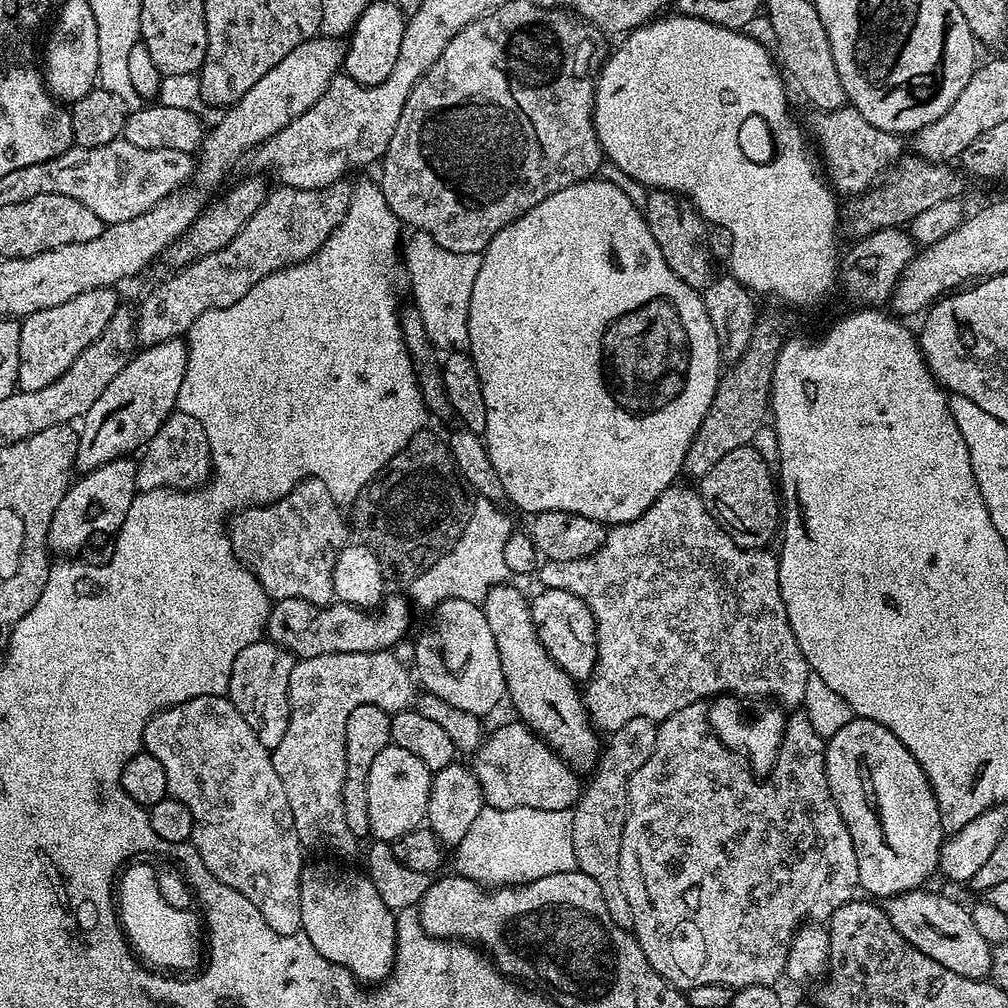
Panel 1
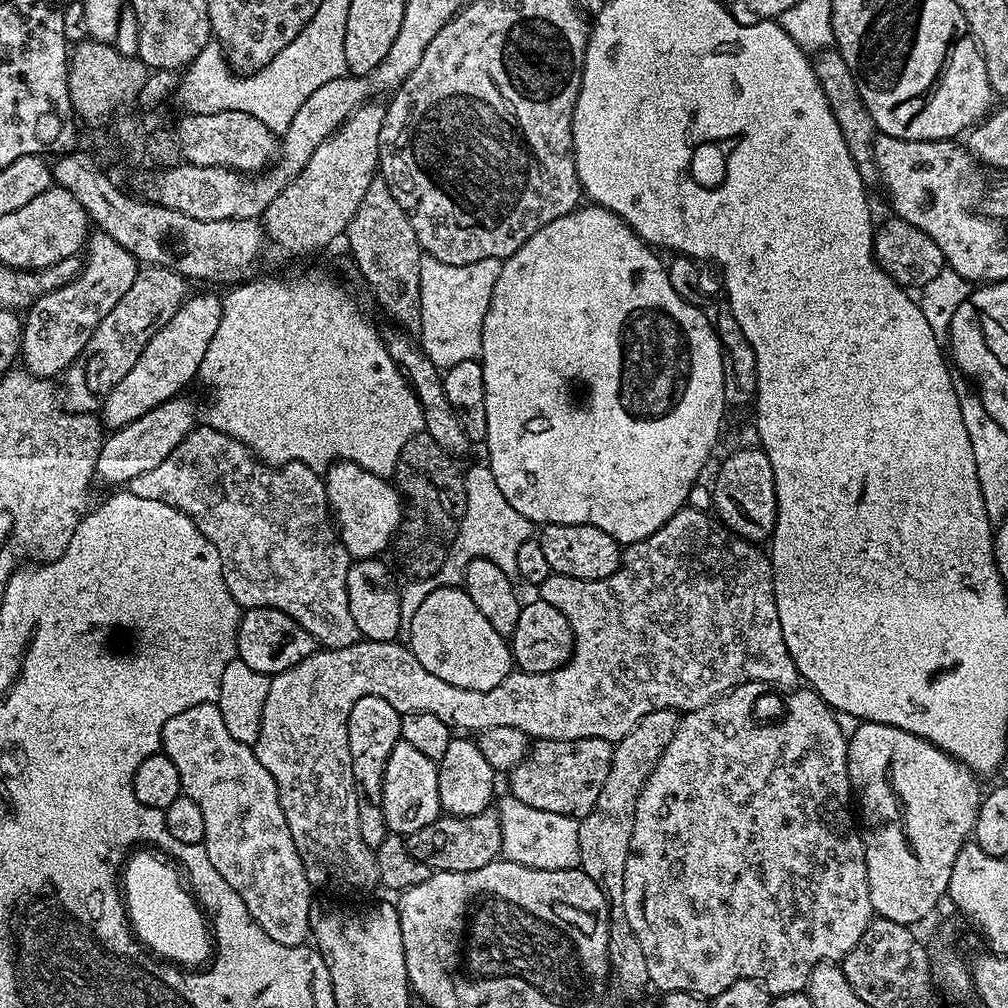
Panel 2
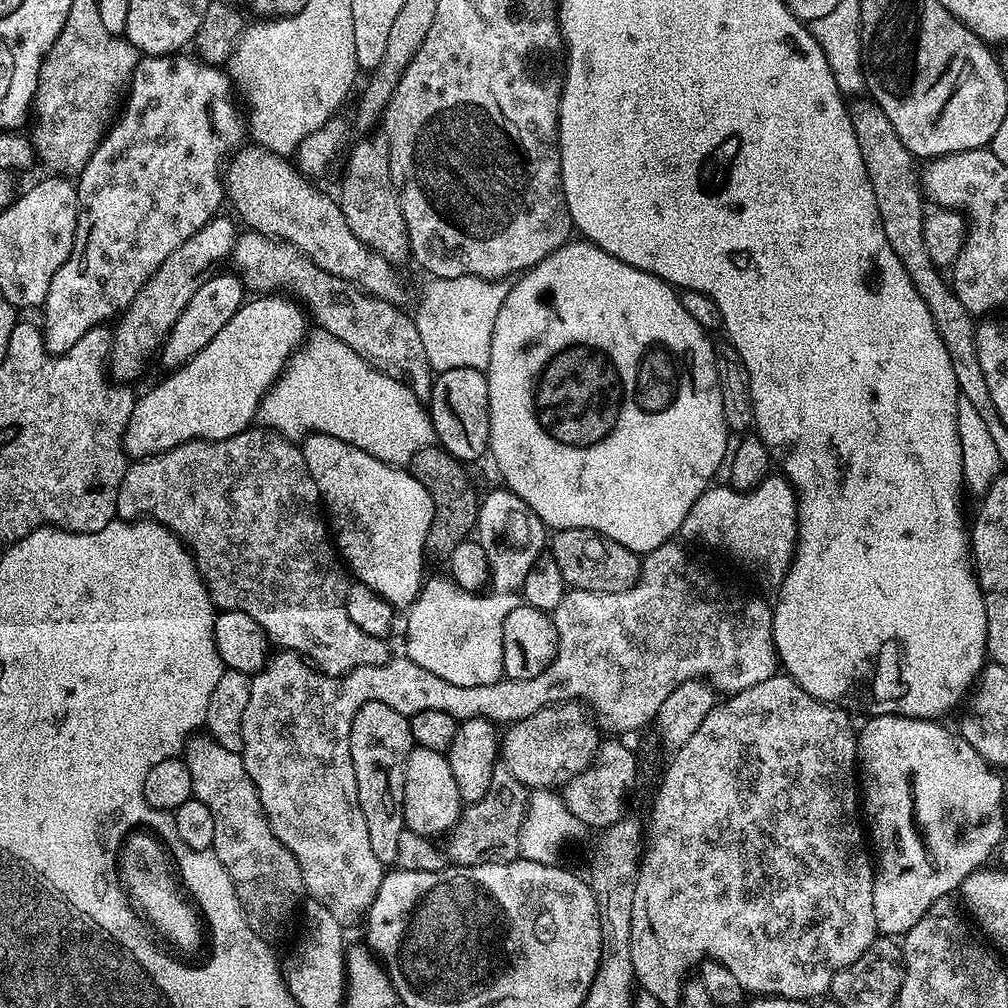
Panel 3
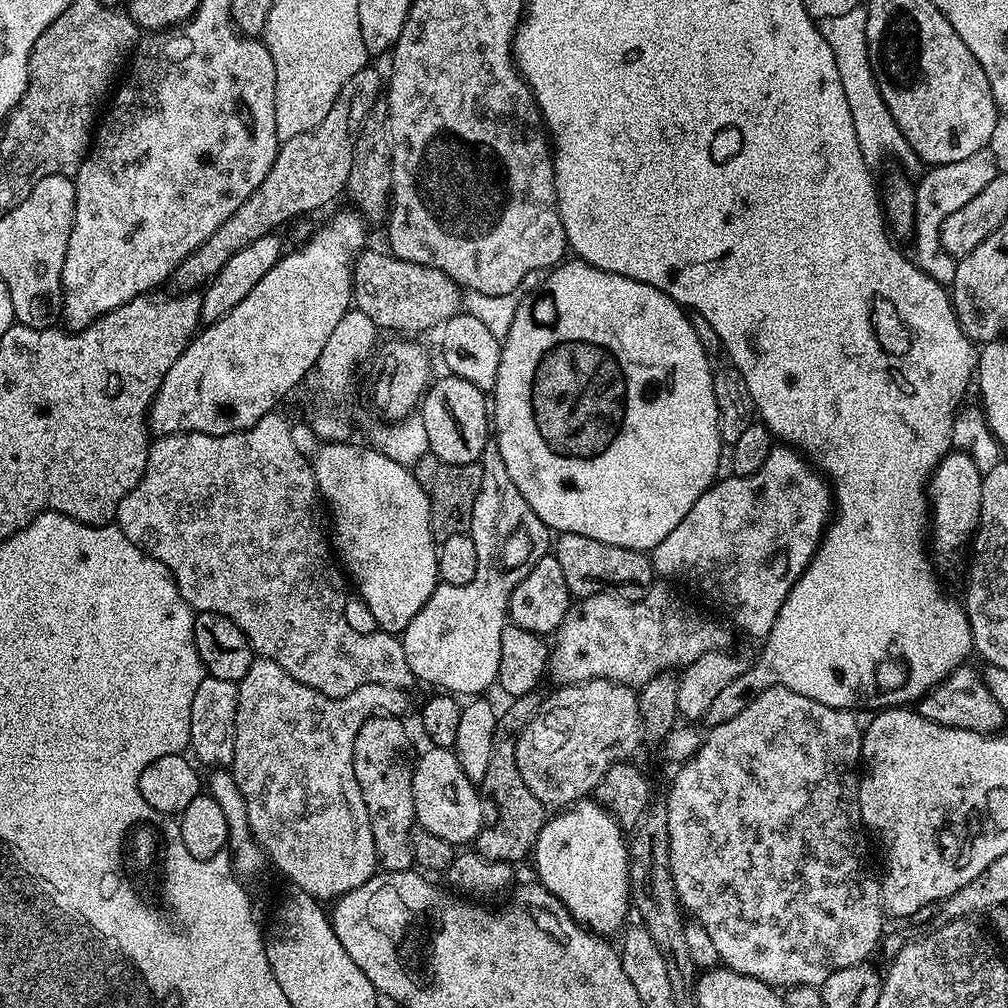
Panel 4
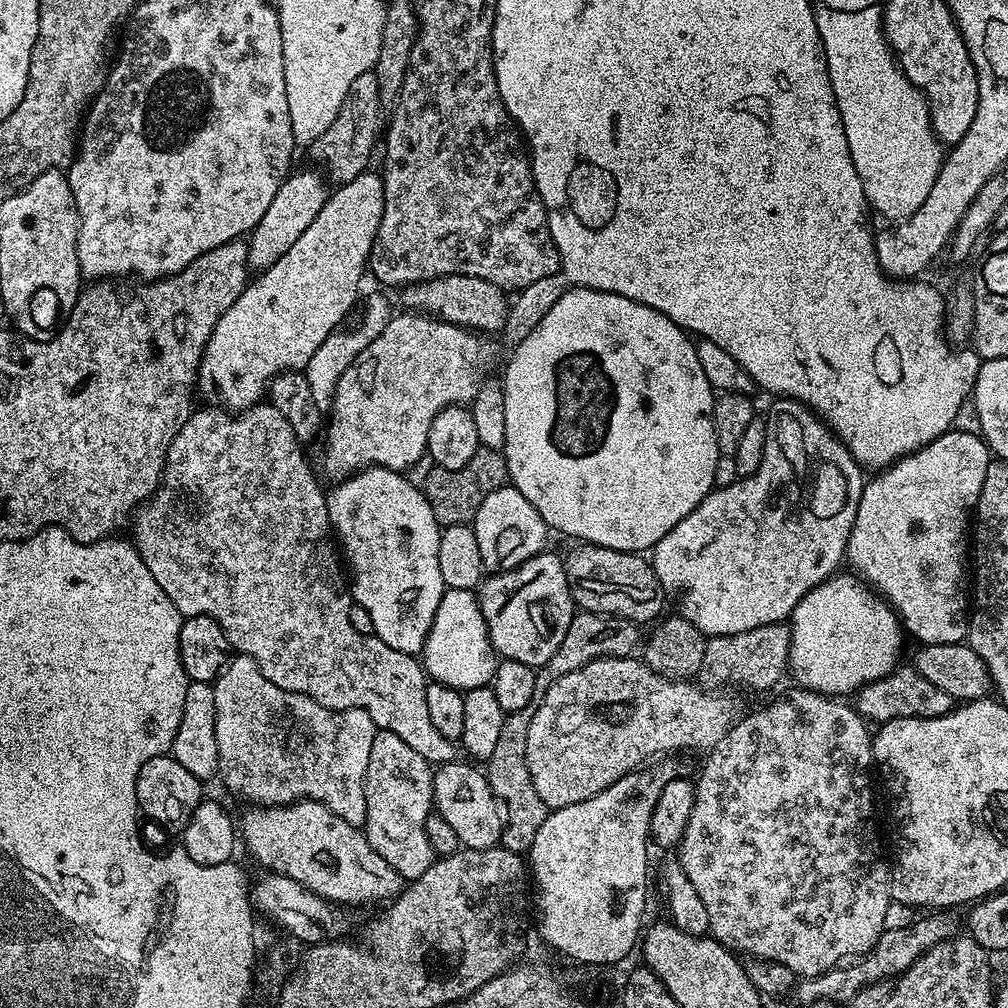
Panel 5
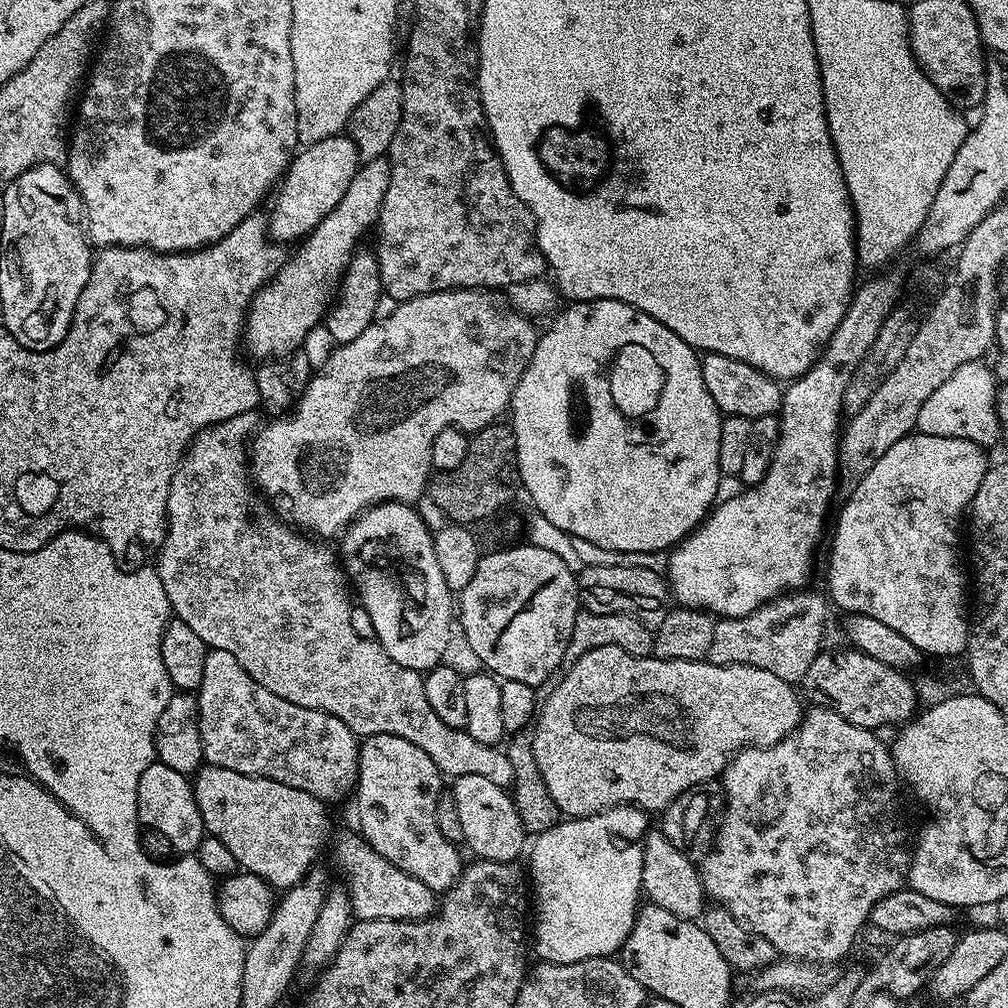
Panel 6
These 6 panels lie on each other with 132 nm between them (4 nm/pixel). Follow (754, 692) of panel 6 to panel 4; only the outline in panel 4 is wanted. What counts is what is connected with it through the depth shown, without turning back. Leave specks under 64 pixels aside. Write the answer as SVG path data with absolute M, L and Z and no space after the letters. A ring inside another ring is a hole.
M586 680L583 684L565 684L555 689L552 697L545 699L537 714L522 730L518 746L518 774L530 786L530 794L546 806L571 806L577 800L591 797L612 766L620 761L631 761L640 748L640 739L646 733L640 717L637 693L627 684L613 680Z

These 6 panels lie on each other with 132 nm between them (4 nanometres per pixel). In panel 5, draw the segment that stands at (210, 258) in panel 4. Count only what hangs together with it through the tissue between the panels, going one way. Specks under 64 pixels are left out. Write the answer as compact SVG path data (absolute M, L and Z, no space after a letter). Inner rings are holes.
M375 71L358 74L358 78L354 78L354 82L350 82L350 90L346 94L334 122L330 122L330 126L326 126L323 134L310 146L313 158L321 164L319 167L323 169L327 179L333 185L345 184L358 178L358 174L369 171L371 164L368 163L372 160L372 151L378 148L378 141L382 136L380 111L382 111L382 105Z

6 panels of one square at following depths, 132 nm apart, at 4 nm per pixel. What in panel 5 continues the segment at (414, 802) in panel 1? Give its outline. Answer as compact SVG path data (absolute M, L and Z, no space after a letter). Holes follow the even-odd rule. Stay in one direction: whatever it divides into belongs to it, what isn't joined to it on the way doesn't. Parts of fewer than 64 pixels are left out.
M453 762L439 765L432 774L432 803L435 811L458 833L464 848L495 848L500 844L500 833L504 831L502 808L498 796L488 785L488 777L471 763Z

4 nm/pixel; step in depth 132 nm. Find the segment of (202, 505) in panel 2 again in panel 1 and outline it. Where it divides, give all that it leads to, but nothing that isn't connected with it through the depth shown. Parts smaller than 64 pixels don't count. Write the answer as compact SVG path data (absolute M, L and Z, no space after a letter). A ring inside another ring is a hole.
M179 410L171 412L158 426L158 434L150 438L142 449L136 465L136 491L149 492L159 488L192 490L209 479L212 466L212 451L206 438L206 430L198 418ZM316 476L295 484L283 500L272 504L256 504L252 508L241 508L227 521L228 537L234 554L244 567L258 578L262 590L273 601L286 598L302 598L311 604L329 605L334 600L334 562L338 554L349 543L348 528L344 525L341 505L330 498L330 490Z

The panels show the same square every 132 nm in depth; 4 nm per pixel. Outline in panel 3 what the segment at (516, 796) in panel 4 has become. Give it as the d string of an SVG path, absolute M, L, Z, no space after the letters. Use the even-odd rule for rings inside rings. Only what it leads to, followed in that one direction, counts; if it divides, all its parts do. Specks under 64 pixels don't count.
M503 762L494 766L490 790L461 811L456 825L446 833L446 855L453 865L505 864L520 856L520 831L528 809L530 792Z

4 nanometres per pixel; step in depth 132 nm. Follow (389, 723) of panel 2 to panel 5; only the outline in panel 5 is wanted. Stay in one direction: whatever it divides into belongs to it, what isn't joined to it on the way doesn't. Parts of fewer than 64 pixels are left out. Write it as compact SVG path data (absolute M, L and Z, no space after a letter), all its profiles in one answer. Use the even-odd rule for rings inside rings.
M377 731L374 746L370 746L370 762L366 766L364 793L366 818L362 825L364 837L398 870L405 882L422 878L438 858L426 838L426 818L433 815L432 774L433 765L422 754L406 746L398 734Z

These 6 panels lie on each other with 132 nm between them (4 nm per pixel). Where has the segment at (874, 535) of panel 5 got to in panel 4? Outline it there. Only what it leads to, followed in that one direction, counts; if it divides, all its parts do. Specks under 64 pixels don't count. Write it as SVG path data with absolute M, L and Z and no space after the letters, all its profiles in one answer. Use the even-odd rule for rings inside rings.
M959 450L949 451L948 455L928 481L928 499L930 501L930 544L944 560L952 560L960 551L971 545L980 525L982 510L982 482L984 472L976 465L975 455Z

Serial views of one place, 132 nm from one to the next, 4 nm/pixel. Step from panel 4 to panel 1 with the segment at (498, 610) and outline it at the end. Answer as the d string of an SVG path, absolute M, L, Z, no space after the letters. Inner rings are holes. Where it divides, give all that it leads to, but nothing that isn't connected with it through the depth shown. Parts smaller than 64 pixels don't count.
M443 600L439 606L431 613L432 625L421 634L416 640L416 668L414 664L414 672L418 677L419 683L422 685L423 691L434 694L438 698L442 698L442 702L446 702L450 706L454 706L458 710L466 710L466 714L474 714L475 716L487 717L487 712L492 712L503 701L506 696L504 687L504 675L502 674L502 662L498 658L498 646L494 642L494 634L490 630L490 622L486 622L486 614L483 607L480 606L458 606L457 601Z

